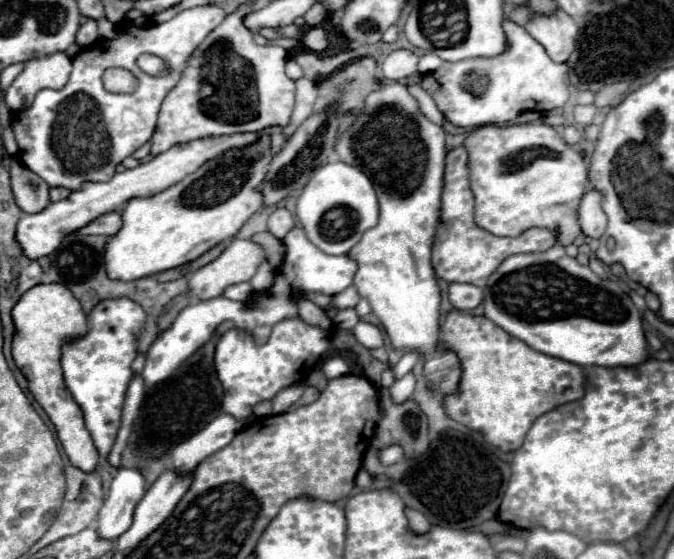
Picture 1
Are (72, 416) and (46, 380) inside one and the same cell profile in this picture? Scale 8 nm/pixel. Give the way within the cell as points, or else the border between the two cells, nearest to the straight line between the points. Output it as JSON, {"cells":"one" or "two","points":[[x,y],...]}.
{"cells":"one","points":[[55,398]]}

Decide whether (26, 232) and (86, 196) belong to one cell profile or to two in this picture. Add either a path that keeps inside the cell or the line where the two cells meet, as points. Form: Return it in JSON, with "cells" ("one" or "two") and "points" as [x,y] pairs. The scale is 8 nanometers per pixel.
{"cells":"one","points":[[23,224],[70,209]]}

